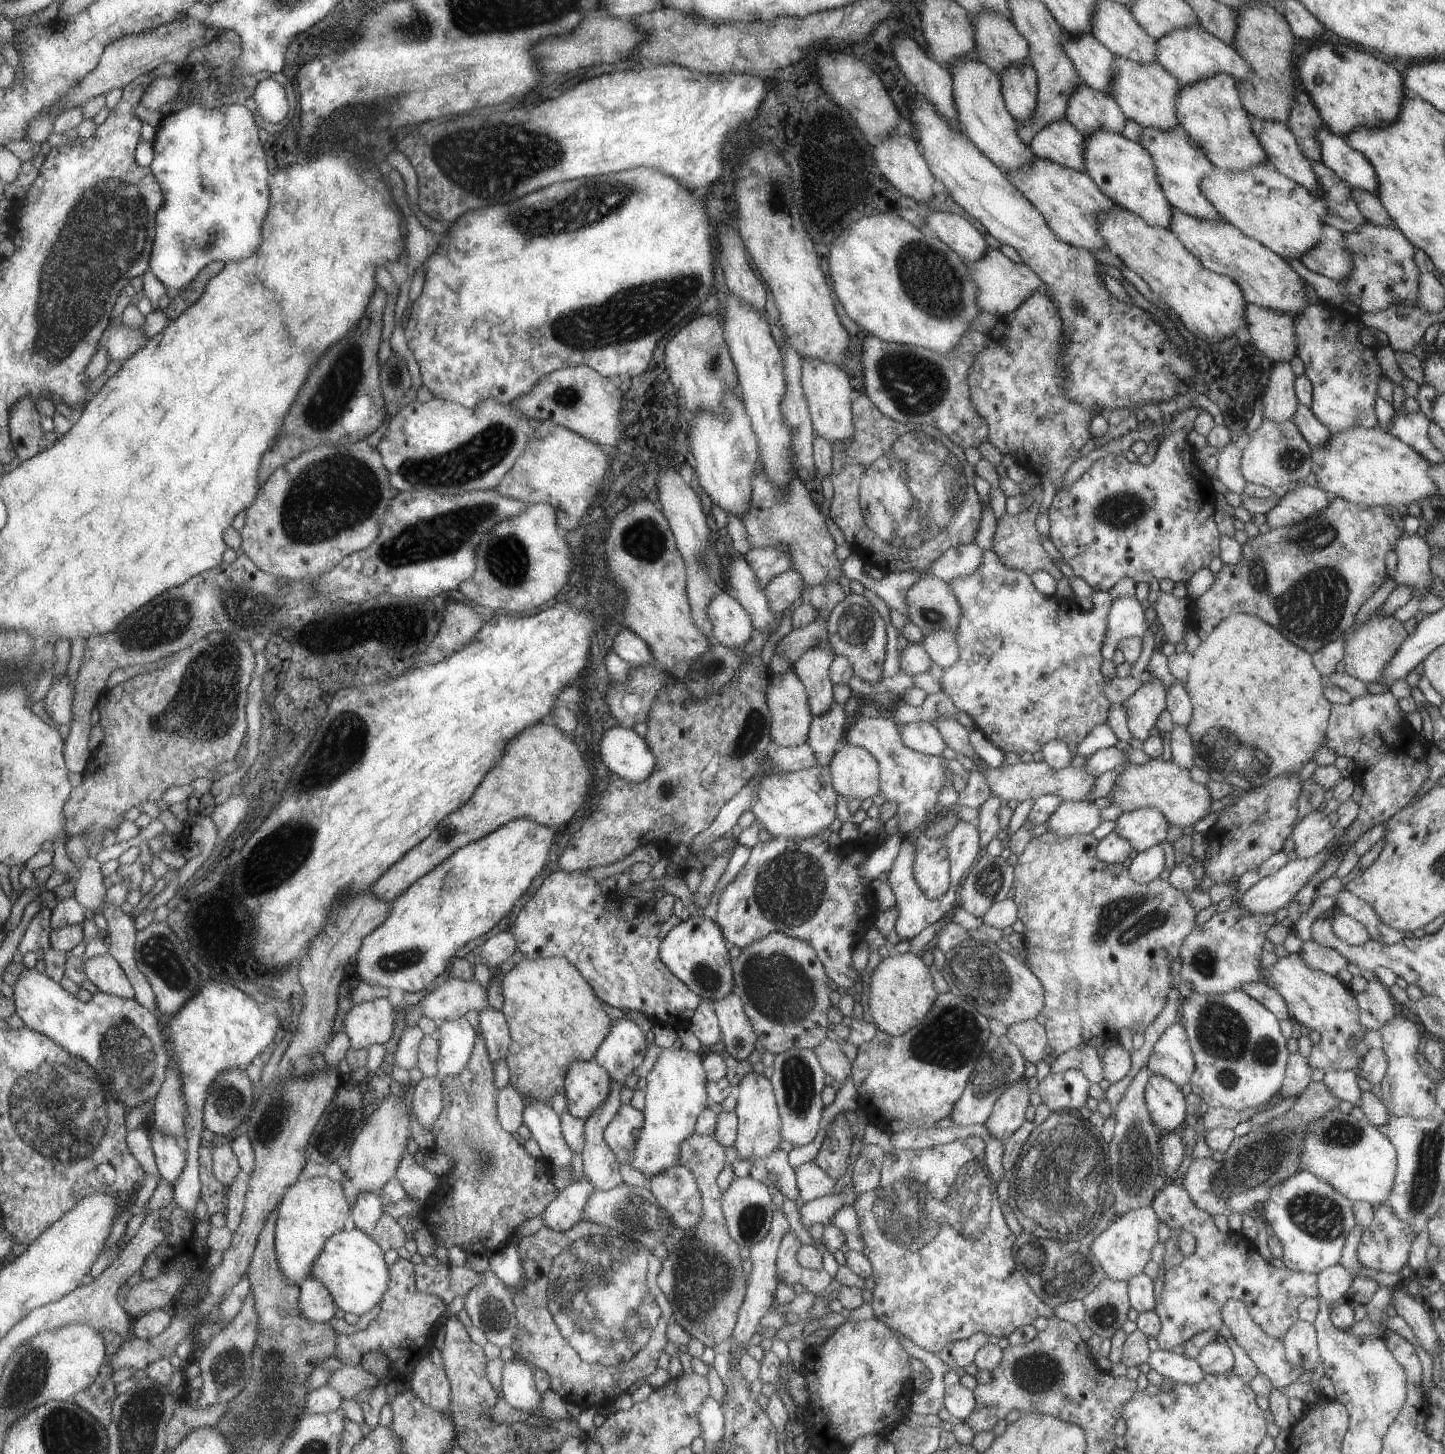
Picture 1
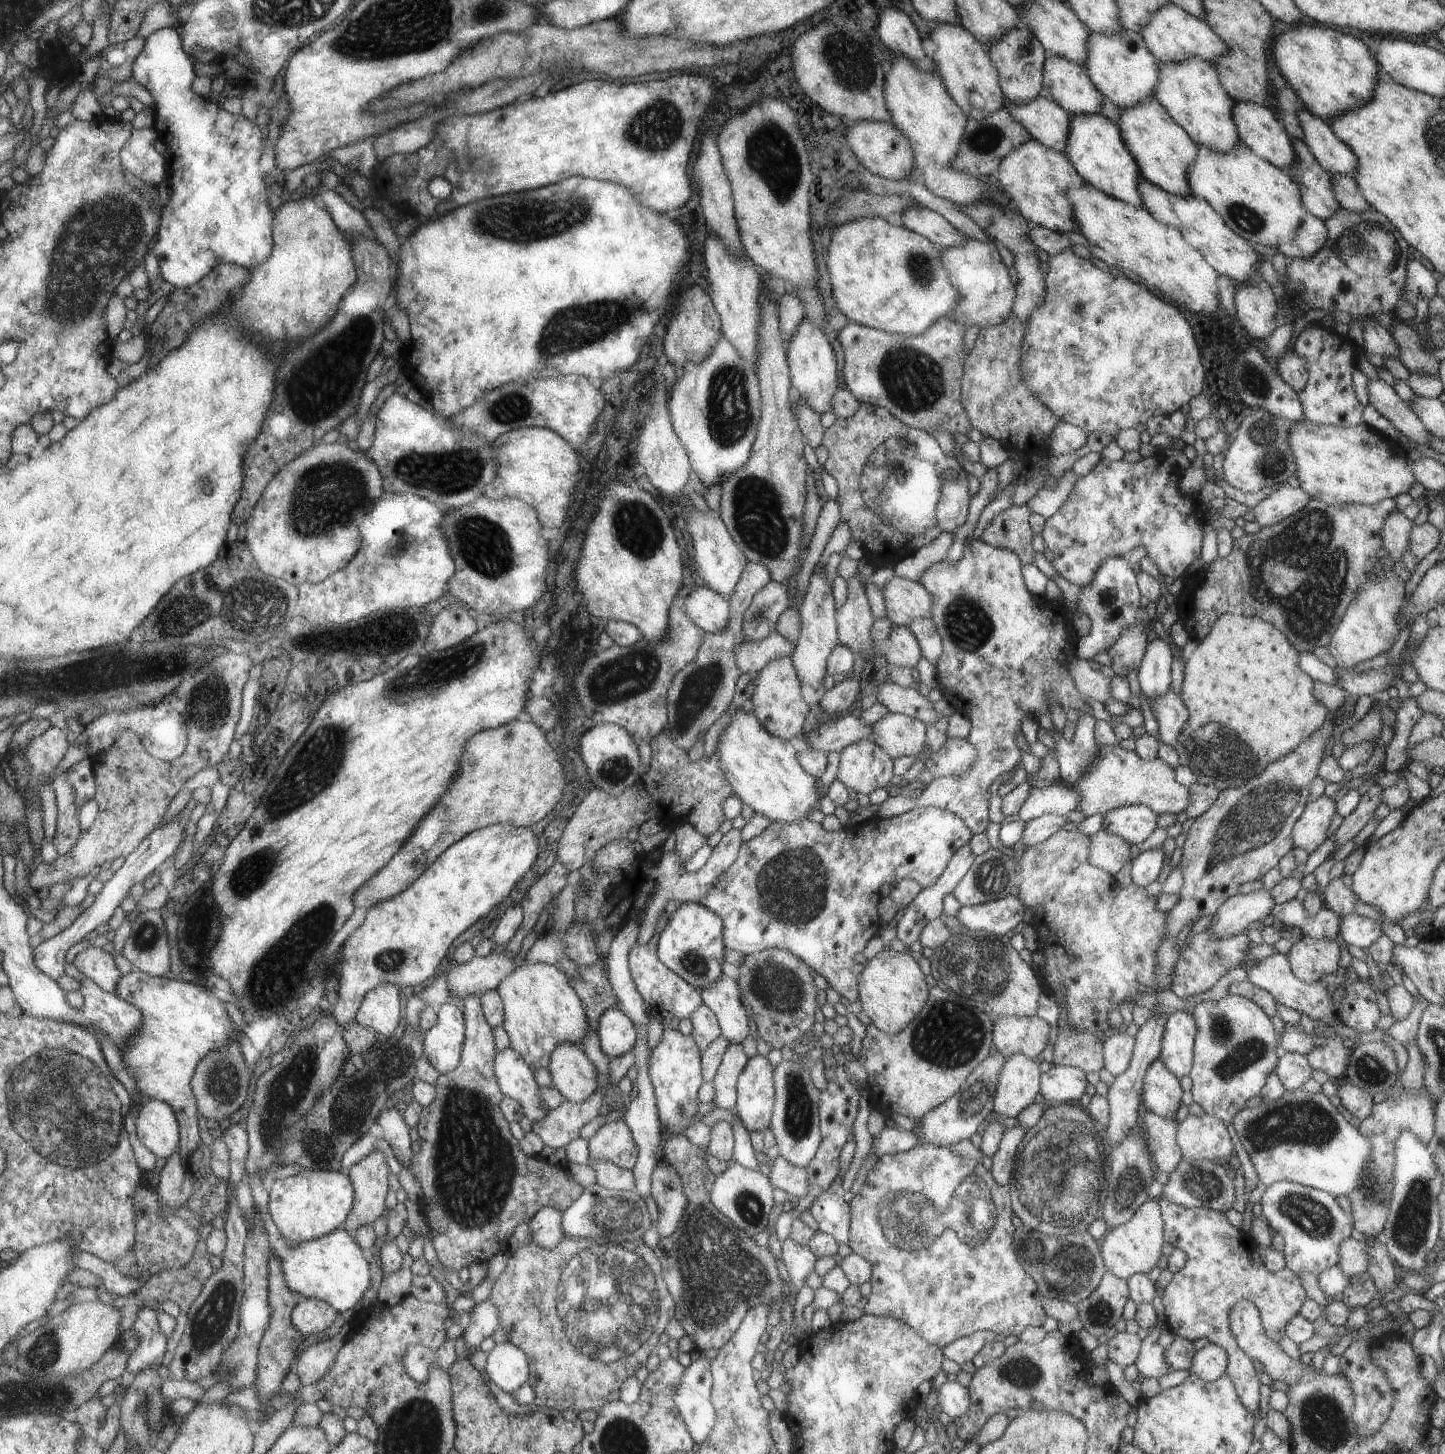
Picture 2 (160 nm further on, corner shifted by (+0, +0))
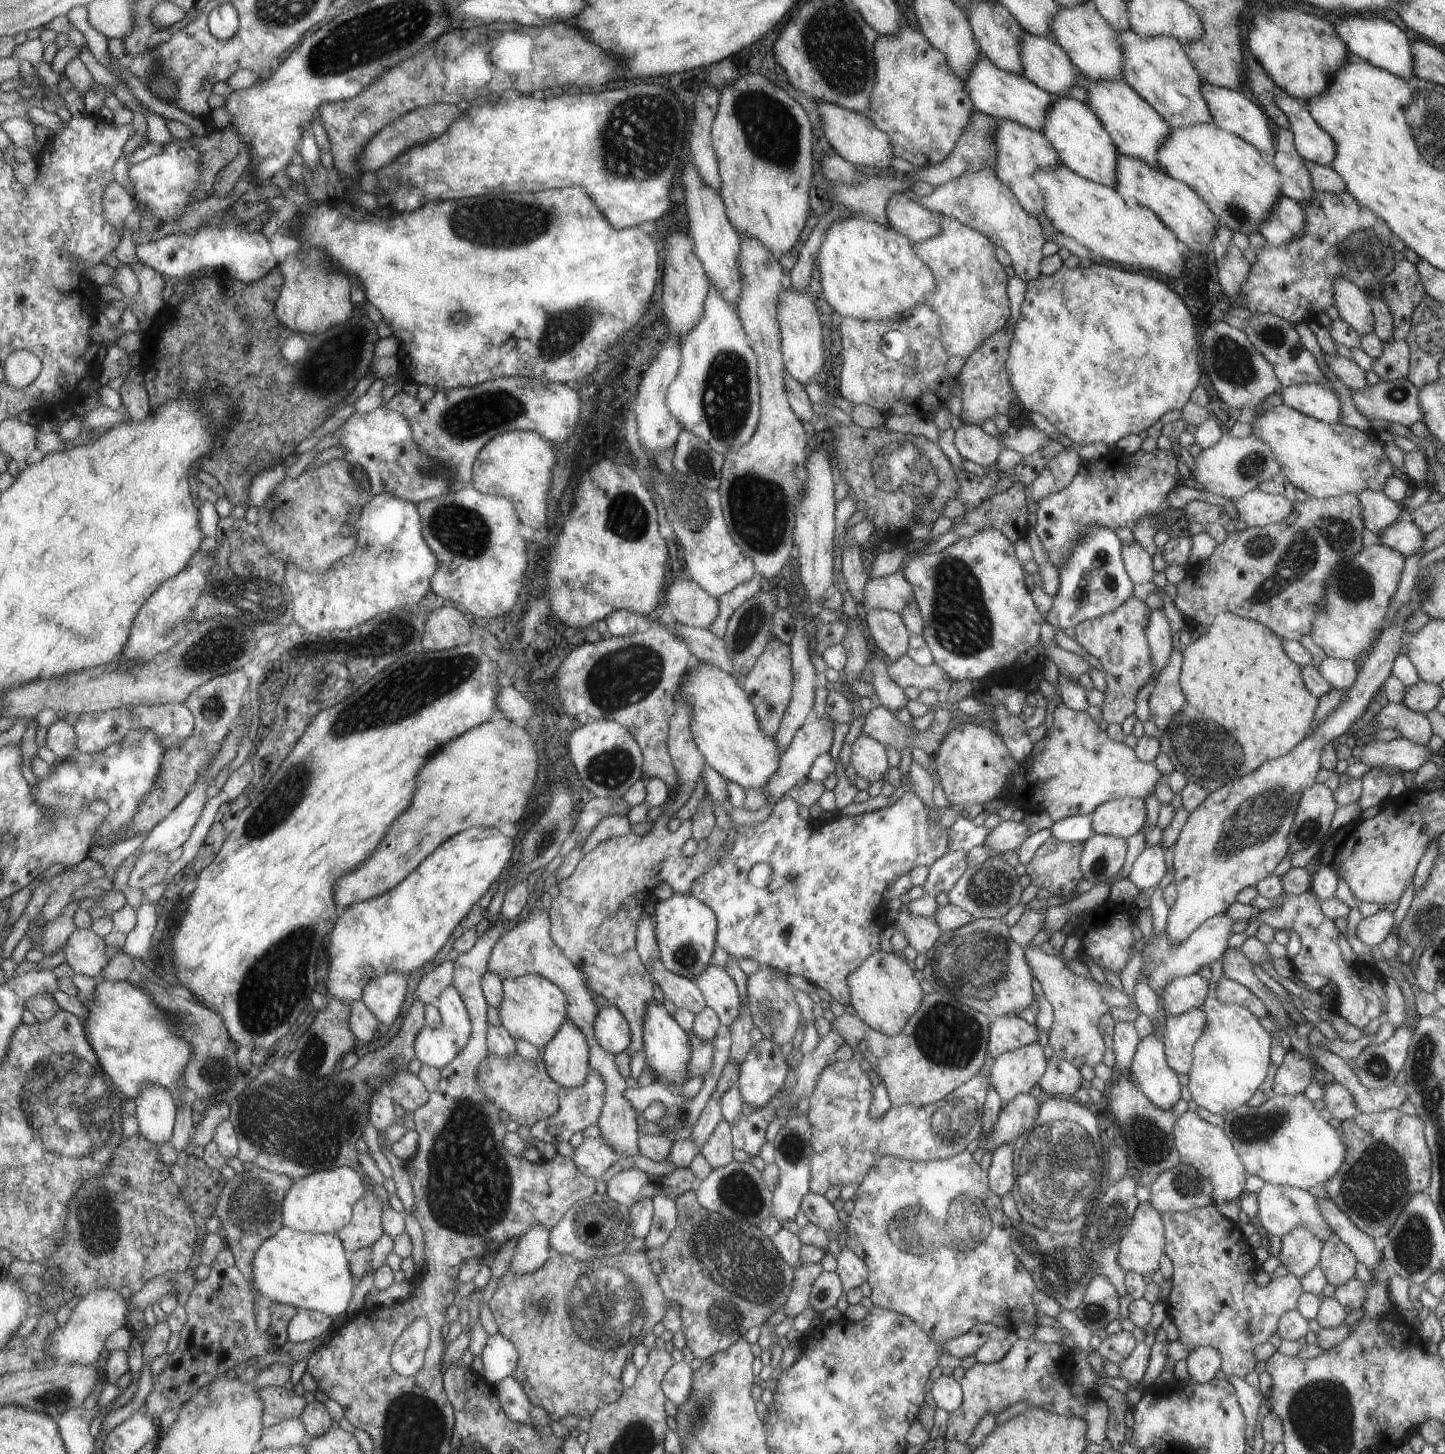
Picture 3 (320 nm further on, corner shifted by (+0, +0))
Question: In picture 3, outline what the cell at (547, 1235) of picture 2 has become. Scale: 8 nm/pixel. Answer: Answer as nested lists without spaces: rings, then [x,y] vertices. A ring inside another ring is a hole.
[[[533,1224],[531,1231],[518,1242],[510,1270],[515,1270],[517,1274],[527,1274],[542,1268],[550,1256],[555,1254],[551,1248],[551,1231],[545,1224]]]

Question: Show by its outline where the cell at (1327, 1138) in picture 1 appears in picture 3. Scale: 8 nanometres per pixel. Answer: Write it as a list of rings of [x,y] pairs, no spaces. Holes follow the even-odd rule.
[[[1302,1093],[1295,1095],[1274,1094],[1258,1106],[1243,1104],[1223,1117],[1223,1129],[1232,1141],[1233,1148],[1240,1154],[1244,1168],[1249,1175],[1259,1177],[1265,1183],[1286,1185],[1309,1190],[1319,1184],[1325,1184],[1339,1170],[1348,1154],[1348,1146],[1341,1139],[1340,1130],[1333,1121],[1325,1121],[1312,1106],[1313,1101]]]

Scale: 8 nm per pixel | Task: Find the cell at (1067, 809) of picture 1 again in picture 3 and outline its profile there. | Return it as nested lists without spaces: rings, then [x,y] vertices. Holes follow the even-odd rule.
[[[1023,819],[1019,822],[1013,820],[1001,821],[987,834],[984,846],[989,855],[1000,855],[1005,851],[1018,852],[1020,845],[1026,840],[1027,825],[1023,824]]]

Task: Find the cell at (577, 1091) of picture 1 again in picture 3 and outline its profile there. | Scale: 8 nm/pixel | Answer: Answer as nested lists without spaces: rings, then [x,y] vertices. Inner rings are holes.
[[[571,1020],[564,1023],[543,1052],[549,1075],[561,1087],[577,1088],[588,1080],[592,1049],[583,1030]]]

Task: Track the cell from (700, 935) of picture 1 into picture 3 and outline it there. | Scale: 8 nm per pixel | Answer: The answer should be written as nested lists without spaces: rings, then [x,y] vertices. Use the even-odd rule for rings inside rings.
[[[673,893],[665,902],[659,902],[652,923],[657,930],[655,936],[660,948],[659,958],[664,962],[665,969],[677,976],[695,980],[709,966],[713,952],[713,936],[718,931],[713,910],[692,895]]]

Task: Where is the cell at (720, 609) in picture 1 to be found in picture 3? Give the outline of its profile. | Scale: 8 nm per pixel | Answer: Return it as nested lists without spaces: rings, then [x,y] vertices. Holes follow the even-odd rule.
[[[677,579],[666,589],[666,607],[672,610],[676,623],[708,629],[719,614],[719,602],[693,580]]]

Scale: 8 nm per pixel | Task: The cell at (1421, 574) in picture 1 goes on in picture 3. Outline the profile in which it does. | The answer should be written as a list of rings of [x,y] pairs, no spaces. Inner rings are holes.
[[[1365,490],[1356,496],[1360,498],[1361,508],[1364,509],[1365,528],[1375,535],[1381,534],[1387,526],[1405,516],[1403,509],[1384,496],[1382,491]]]

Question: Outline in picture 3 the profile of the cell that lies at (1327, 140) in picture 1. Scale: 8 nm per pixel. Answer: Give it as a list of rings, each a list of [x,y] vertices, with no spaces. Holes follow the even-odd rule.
[[[1284,92],[1275,95],[1275,104],[1290,121],[1300,156],[1319,166],[1330,166],[1336,158],[1336,141],[1313,120],[1308,105]]]

